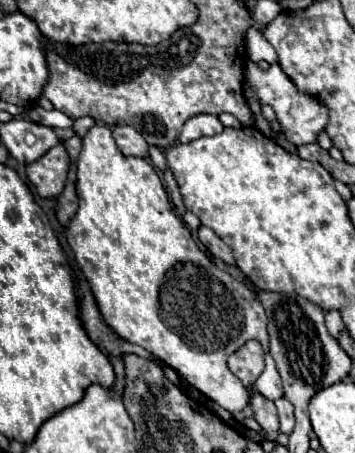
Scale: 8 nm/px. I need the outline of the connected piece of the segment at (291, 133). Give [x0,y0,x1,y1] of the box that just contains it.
[246,62,328,146]

